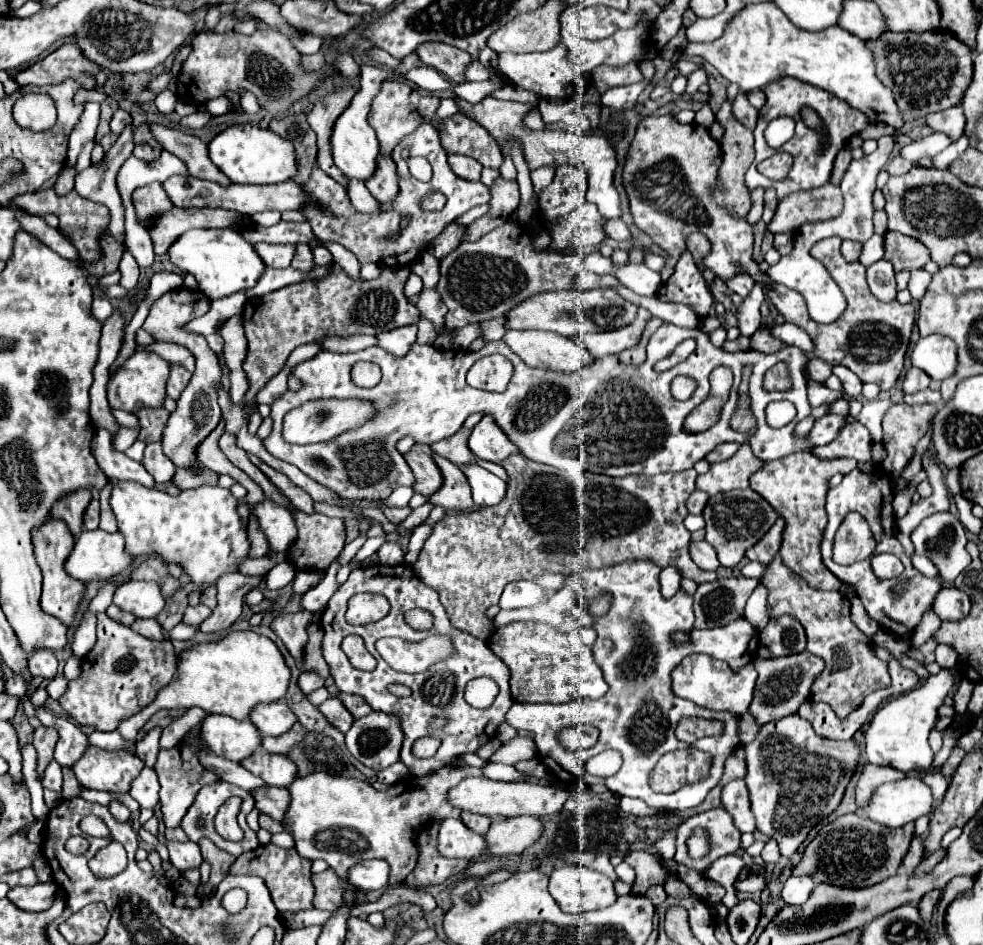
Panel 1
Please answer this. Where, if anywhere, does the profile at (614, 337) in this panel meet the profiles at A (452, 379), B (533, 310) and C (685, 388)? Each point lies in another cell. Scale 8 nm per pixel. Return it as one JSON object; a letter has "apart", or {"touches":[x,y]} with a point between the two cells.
{"A":{"touches":[606,356]},"B":{"touches":[611,329]},"C":"apart"}

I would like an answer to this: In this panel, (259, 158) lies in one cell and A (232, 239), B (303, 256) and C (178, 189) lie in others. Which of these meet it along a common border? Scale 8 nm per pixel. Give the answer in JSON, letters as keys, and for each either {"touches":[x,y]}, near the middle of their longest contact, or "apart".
{"A":"apart","B":"apart","C":{"touches":[261,184]}}

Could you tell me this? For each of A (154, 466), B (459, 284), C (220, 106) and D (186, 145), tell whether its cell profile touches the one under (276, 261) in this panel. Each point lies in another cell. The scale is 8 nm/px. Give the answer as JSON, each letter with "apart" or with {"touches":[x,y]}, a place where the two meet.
{"A":"apart","B":"apart","C":"apart","D":"apart"}

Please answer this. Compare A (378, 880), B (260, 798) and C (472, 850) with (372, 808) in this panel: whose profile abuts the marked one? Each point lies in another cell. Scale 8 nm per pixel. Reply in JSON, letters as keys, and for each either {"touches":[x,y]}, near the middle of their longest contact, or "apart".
{"A":{"touches":[371,858]},"B":{"touches":[287,805]},"C":{"touches":[450,817]}}

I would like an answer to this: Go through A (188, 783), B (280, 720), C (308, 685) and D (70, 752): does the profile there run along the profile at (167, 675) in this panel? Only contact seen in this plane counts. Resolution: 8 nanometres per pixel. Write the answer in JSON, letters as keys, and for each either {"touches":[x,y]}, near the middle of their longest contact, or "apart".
{"A":"apart","B":"apart","C":"apart","D":{"touches":[74,721]}}

